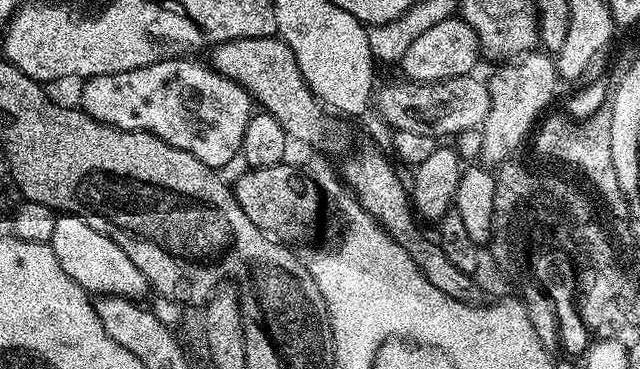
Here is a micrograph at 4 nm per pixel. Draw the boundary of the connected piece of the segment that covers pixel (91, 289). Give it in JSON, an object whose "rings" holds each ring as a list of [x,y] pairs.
{"rings":[[[57,215],[51,246],[58,262],[62,262],[62,270],[66,270],[66,274],[70,274],[70,278],[74,278],[74,282],[78,282],[78,286],[82,286],[87,293],[96,296],[124,296],[135,302],[142,298],[139,296],[149,295],[148,279],[142,270],[138,270],[138,266],[134,266],[134,262],[130,262],[130,258],[126,258],[122,246],[106,238],[106,234],[94,230],[94,226],[82,222],[82,218]]]}

